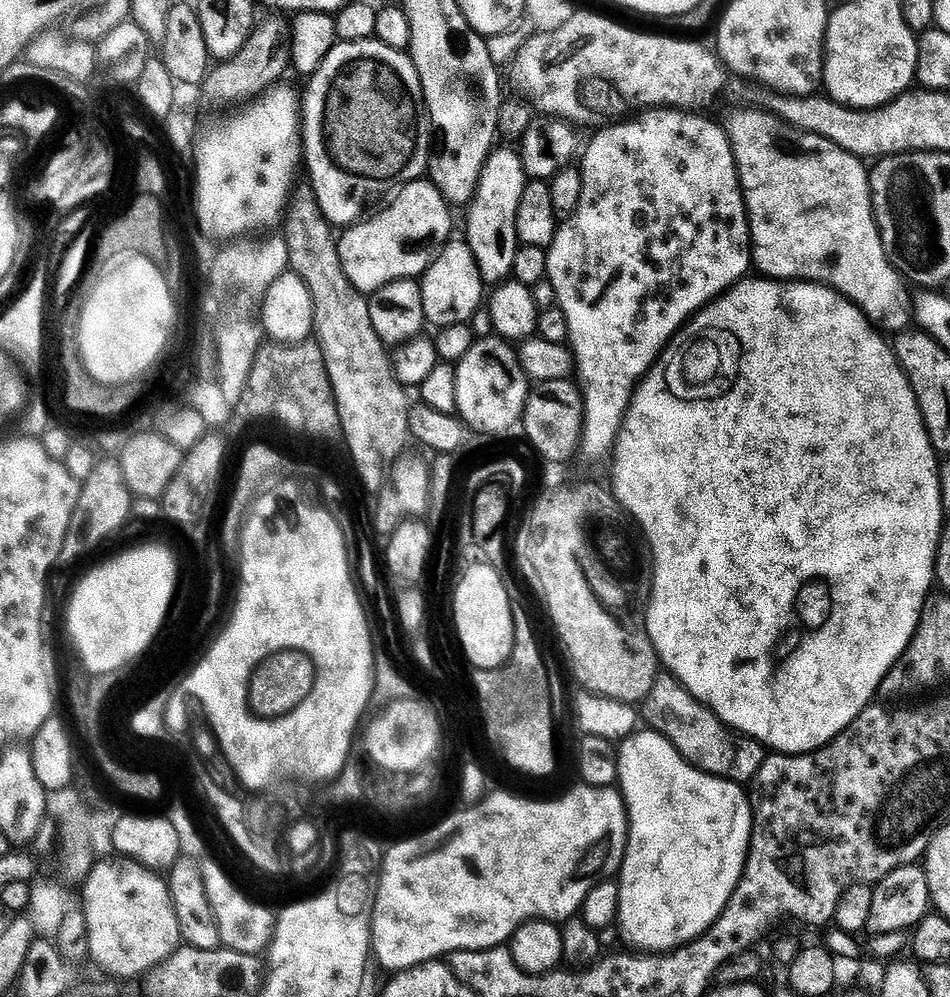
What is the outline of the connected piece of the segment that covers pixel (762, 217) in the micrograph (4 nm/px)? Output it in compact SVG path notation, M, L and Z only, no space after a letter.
M732 142L732 153L736 159L736 169L740 175L740 188L744 191L744 205L748 211L748 230L752 233L752 258L755 271L760 271L757 273L769 280L822 284L825 288L832 288L840 295L845 296L850 303L857 304L881 333L899 334L909 331L914 324L914 300L910 292L908 296L907 290L904 289L906 287L904 277L896 271L895 264L889 260L884 249L884 243L876 225L876 216L872 213L872 186L869 169L867 167L864 169L865 161L859 156L854 158L820 158L820 160L816 158L816 162L812 162L812 158L810 158L810 160L804 162L806 170L800 170L798 164L794 165L792 158L778 158L774 154L764 154L764 146L766 144L758 144L758 148L756 148L756 144Z

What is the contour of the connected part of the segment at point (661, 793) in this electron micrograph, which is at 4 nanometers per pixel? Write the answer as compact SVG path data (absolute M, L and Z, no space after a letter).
M640 730L627 737L619 745L618 763L618 788L628 810L628 849L618 869L618 928L624 931L633 949L648 954L668 954L699 939L730 902L731 895L743 878L748 858L752 808L741 785L711 776L688 764L670 741L657 732Z

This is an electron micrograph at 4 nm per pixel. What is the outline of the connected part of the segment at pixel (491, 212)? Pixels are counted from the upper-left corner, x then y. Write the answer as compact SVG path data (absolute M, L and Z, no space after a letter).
M497 147L488 156L476 191L467 205L464 240L470 246L478 262L480 277L487 285L503 283L512 273L514 255L520 245L517 238L518 205L525 193L527 181L523 157L514 148Z

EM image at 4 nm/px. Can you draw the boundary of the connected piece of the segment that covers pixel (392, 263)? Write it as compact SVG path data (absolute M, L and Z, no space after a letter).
M421 178L404 185L380 210L377 216L369 215L358 224L345 227L344 236L342 232L338 240L342 270L346 270L346 278L355 288L365 294L377 292L395 280L423 277L437 252L453 235L453 209L431 179Z

